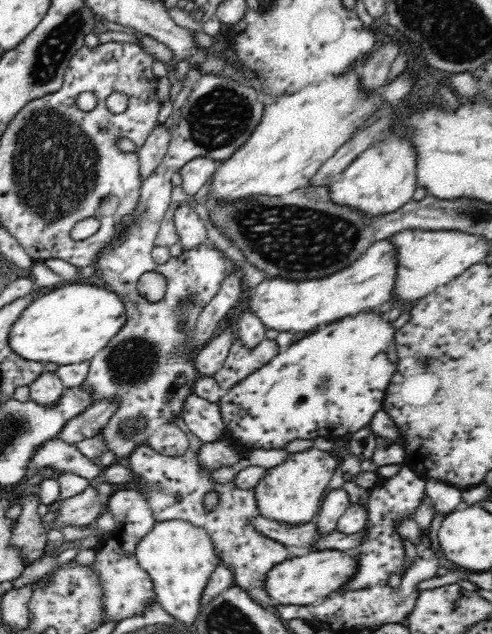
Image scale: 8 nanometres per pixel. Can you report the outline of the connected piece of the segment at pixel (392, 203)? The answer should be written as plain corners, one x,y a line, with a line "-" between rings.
391,135
358,154
339,176
327,184
327,188
329,201
333,205
359,211
363,213
363,217
370,219
399,210
411,201
411,196
417,188
415,184
417,178
415,178
413,147
405,139

